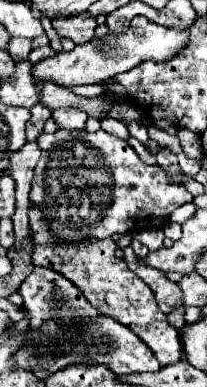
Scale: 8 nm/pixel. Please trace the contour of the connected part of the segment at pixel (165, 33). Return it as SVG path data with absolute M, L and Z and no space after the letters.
M134 17L132 25L126 27L122 33L110 31L104 37L94 37L88 43L76 45L72 51L62 51L56 53L54 57L48 57L40 63L34 65L32 75L36 77L38 83L42 81L52 81L58 85L90 85L90 83L100 83L106 81L118 73L124 73L144 61L154 61L154 63L164 63L174 59L190 41L190 31L188 29L174 29L174 27L164 27L158 23L148 21L146 17Z

